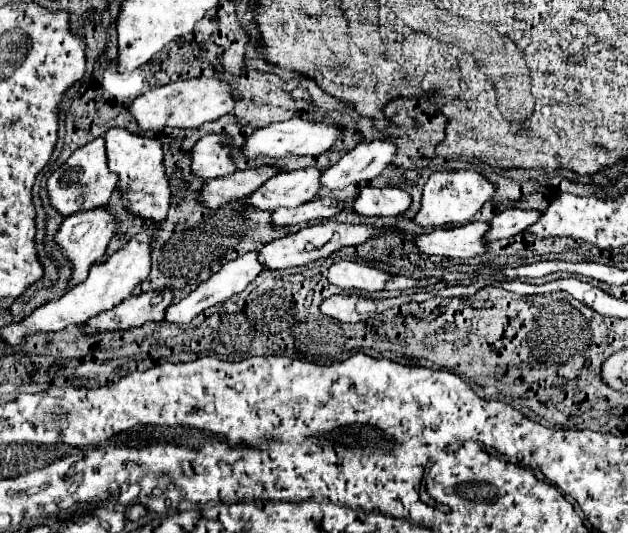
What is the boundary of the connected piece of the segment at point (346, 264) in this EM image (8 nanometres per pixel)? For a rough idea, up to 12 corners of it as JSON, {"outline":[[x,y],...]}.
{"outline":[[338,261],[328,281],[340,289],[410,289],[418,279],[360,261]]}

